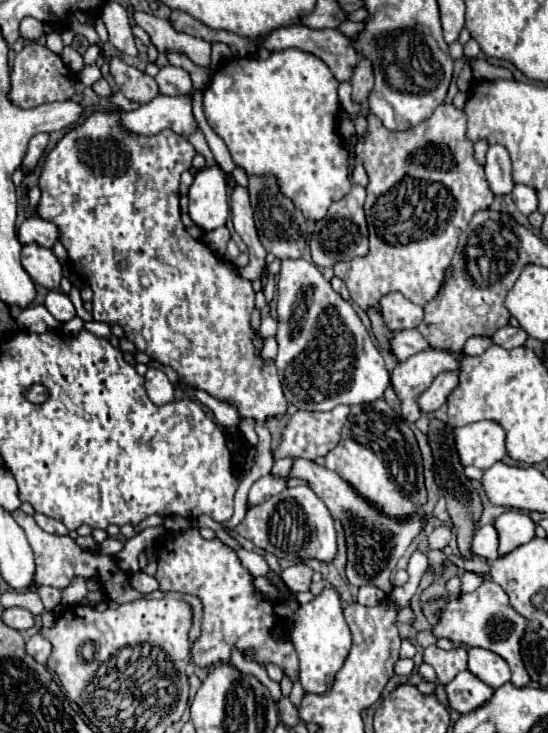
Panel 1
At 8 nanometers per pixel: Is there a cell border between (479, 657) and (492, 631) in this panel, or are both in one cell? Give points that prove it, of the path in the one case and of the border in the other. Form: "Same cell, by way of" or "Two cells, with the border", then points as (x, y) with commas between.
Two cells, with the border (467, 648), (485, 648), (485, 650), (491, 650), (491, 652), (495, 652), (495, 654), (504, 658), (512, 672), (511, 681)

